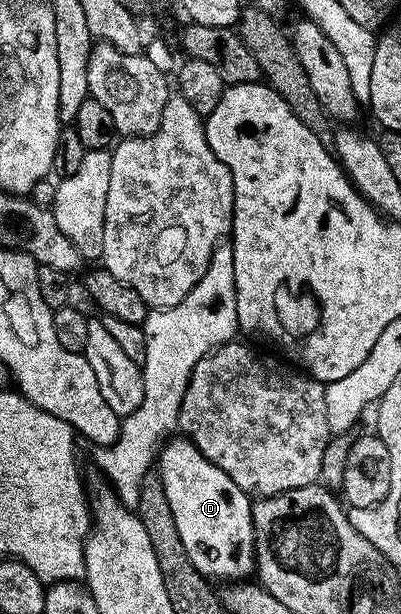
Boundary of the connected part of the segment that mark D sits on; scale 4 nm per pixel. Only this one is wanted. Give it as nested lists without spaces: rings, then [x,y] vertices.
[[[175,438],[168,439],[157,453],[157,475],[163,483],[165,498],[169,498],[169,510],[173,510],[173,522],[177,522],[177,534],[181,534],[181,542],[185,542],[189,562],[193,562],[193,566],[197,566],[197,570],[203,576],[208,578],[216,576],[219,580],[227,580],[223,582],[239,582],[250,577],[247,575],[252,575],[255,572],[255,535],[253,534],[253,518],[251,517],[252,497],[243,492],[241,486],[237,486],[237,482],[233,482],[233,478],[229,478],[229,474],[225,474],[217,466],[213,466],[213,462],[209,462],[209,458],[205,458],[205,454],[201,454],[201,450],[197,450],[197,446],[191,440],[186,438],[173,439]]]

